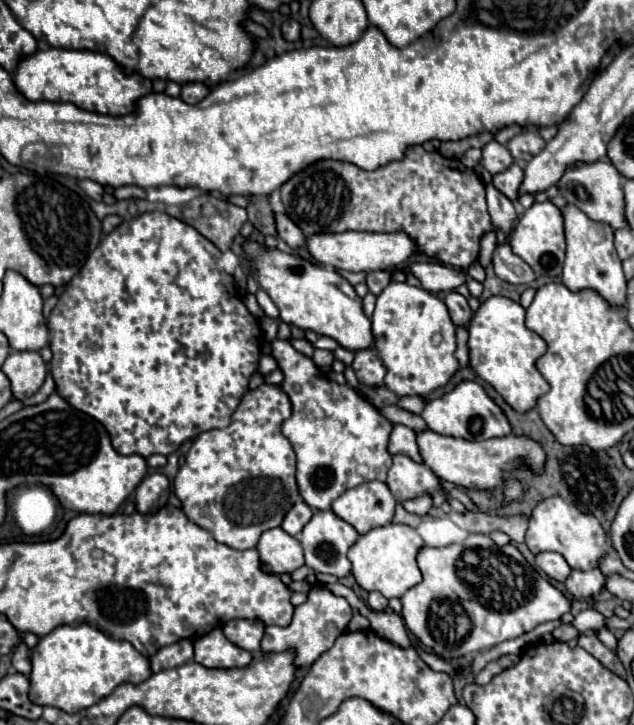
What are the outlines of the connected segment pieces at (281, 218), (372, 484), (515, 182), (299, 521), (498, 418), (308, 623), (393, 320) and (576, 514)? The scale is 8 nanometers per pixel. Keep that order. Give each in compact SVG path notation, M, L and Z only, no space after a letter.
M275 213L275 227L277 227L277 237L283 239L291 249L299 249L305 245L301 229L285 213Z
M369 481L345 491L333 501L331 509L343 521L351 523L359 535L391 523L395 513L395 499L383 481Z
M513 163L509 169L505 169L503 173L497 173L493 175L493 185L503 193L507 195L511 201L517 199L517 191L519 191L519 185L523 181L523 169Z
M299 499L299 501L289 509L289 513L285 515L285 519L283 519L283 523L281 523L281 529L283 529L285 533L289 533L291 537L297 537L297 535L301 533L301 527L311 519L311 515L313 515L313 509L311 509L303 499Z
M461 381L453 391L429 401L421 417L427 421L431 431L449 437L461 437L467 441L487 441L491 437L507 437L513 433L513 427L501 407L475 381Z
M317 583L309 589L307 601L295 607L293 621L287 627L279 627L279 625L265 627L265 639L261 641L261 649L263 651L285 651L293 647L297 651L295 665L297 667L311 665L319 659L319 655L323 655L325 651L329 651L329 647L333 647L335 639L345 631L349 619L351 619L351 605L347 603L347 599L335 595L331 589L323 587L323 583Z
M393 281L377 297L371 323L375 347L387 367L385 385L397 395L427 395L443 387L457 371L455 325L445 303L435 293Z
M549 497L533 509L533 513L529 517L525 543L531 549L531 553L541 553L541 551L561 553L571 569L595 567L601 555L613 551L601 523L597 523L597 519L593 519L593 515L585 515L585 513L577 511L577 507L573 507L573 503L567 503L561 497Z

